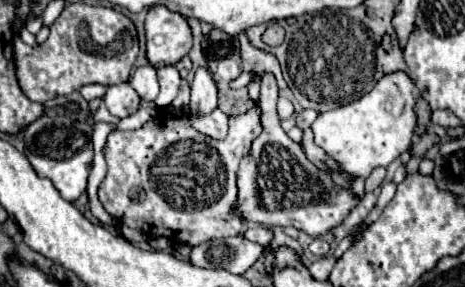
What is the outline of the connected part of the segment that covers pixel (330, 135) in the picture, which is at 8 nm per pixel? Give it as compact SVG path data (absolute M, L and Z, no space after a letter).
M405 72L385 74L363 98L349 106L319 114L313 124L315 142L353 176L367 178L373 168L387 168L395 158L411 148L411 138L417 126L413 88L415 84Z

